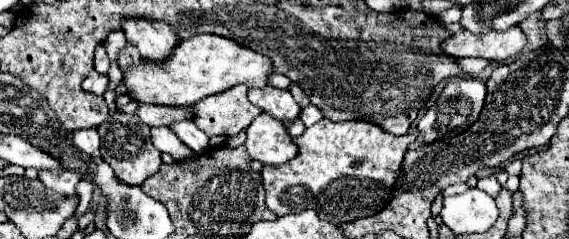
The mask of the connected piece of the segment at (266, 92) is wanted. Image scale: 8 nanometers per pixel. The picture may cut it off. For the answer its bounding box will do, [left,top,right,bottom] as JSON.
[248,85,300,121]

